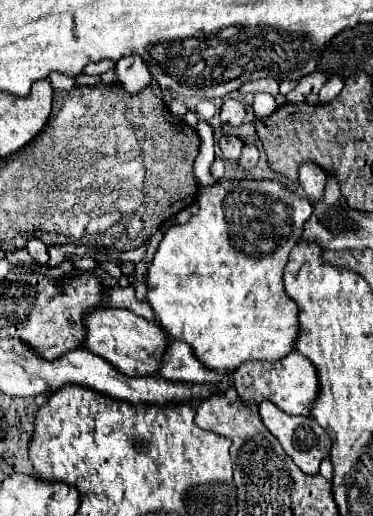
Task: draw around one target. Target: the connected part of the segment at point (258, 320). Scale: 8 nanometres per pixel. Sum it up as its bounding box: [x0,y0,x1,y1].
[147,179,313,373]

